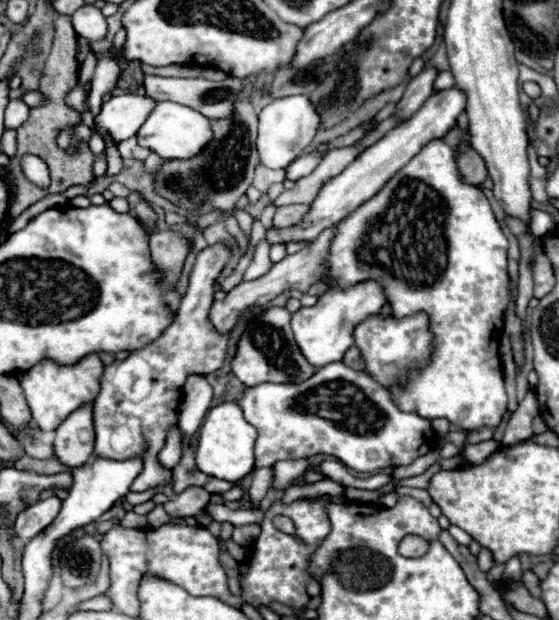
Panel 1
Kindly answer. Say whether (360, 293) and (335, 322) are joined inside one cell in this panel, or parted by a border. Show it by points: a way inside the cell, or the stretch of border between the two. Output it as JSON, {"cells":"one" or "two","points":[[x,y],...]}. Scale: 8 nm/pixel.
{"cells":"one","points":[[335,314]]}

